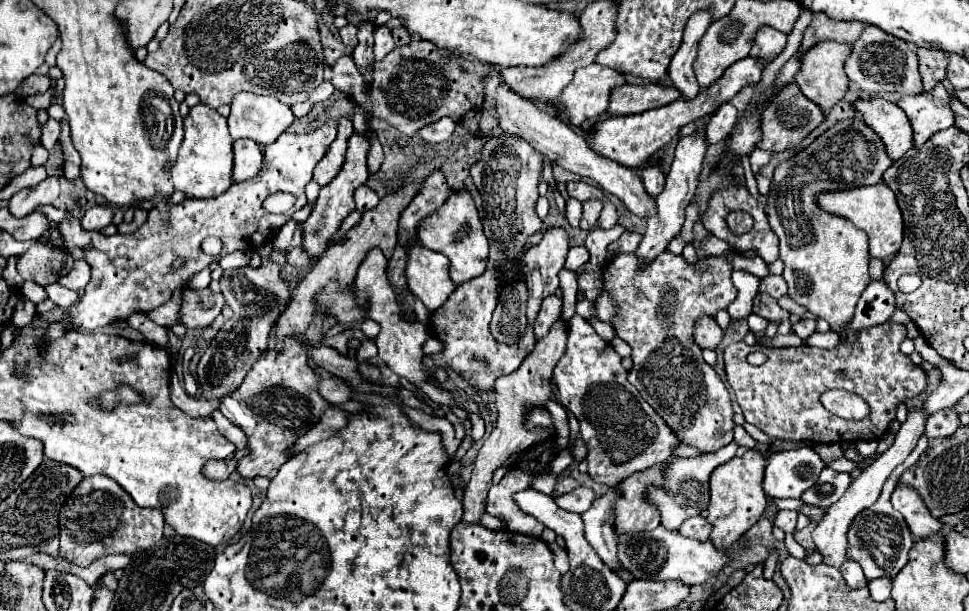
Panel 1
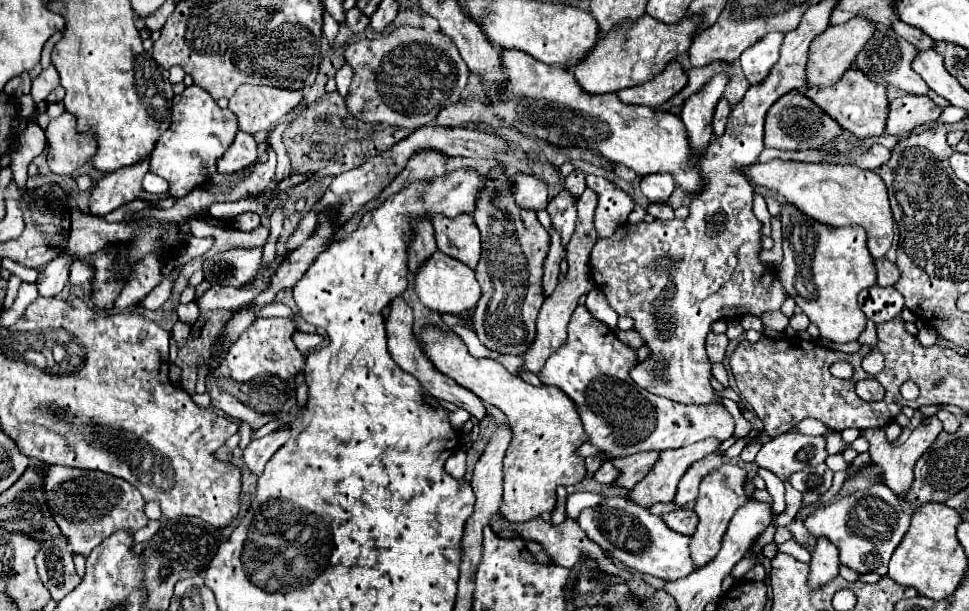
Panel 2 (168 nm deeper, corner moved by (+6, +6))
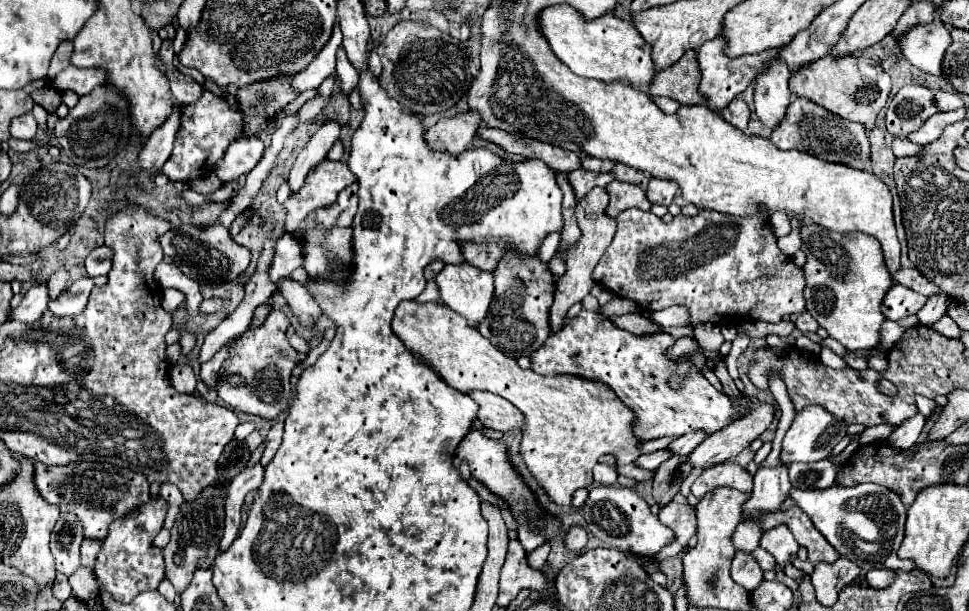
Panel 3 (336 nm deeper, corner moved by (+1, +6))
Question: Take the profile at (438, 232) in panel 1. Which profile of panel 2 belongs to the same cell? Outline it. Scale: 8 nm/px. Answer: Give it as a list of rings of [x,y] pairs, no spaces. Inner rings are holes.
[[[462,214],[460,218],[432,218],[436,230],[438,250],[474,268],[480,260],[480,232],[474,218]]]

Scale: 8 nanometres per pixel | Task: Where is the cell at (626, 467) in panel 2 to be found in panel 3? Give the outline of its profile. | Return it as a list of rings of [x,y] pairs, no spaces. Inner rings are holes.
[[[689,432],[689,434],[673,440],[665,450],[675,456],[685,456],[685,454],[689,454],[689,450],[693,450],[697,444],[701,444],[703,438],[705,438],[703,432]]]

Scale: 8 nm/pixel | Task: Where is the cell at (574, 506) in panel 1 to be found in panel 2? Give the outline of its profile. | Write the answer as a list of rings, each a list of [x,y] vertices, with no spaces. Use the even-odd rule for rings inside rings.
[[[606,460],[606,462],[602,464],[602,468],[594,474],[594,480],[596,480],[596,482],[602,482],[602,484],[610,484],[610,482],[614,482],[618,476],[620,476],[620,470],[616,470],[610,460]]]

